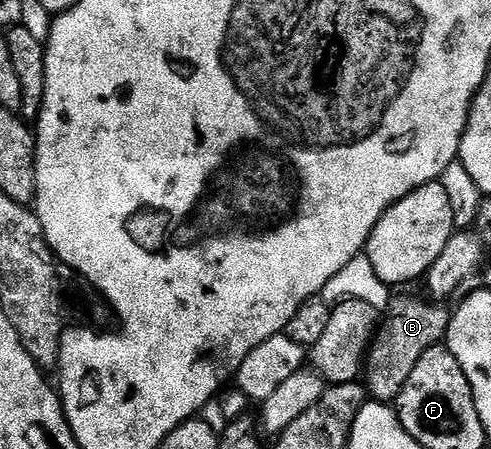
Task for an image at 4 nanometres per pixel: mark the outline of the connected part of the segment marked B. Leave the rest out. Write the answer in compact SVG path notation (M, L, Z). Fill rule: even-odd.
M398 297L391 300L390 307L377 328L375 337L365 357L364 384L367 394L382 404L391 404L398 398L413 368L424 351L441 344L450 326L451 310L437 300L425 301L422 297Z

